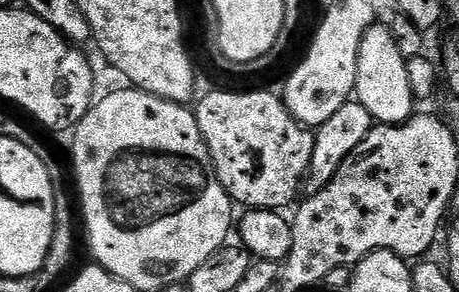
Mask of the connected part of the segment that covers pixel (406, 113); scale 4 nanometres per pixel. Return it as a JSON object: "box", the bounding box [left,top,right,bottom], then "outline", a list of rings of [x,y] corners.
{"box":[355,21,415,125],"outline":[[[381,21],[374,22],[367,33],[363,33],[363,41],[359,45],[355,99],[381,125],[405,123],[415,114],[411,85],[407,85],[407,61],[403,53],[399,53],[399,45],[395,45],[392,30],[386,24],[384,27]]]}

